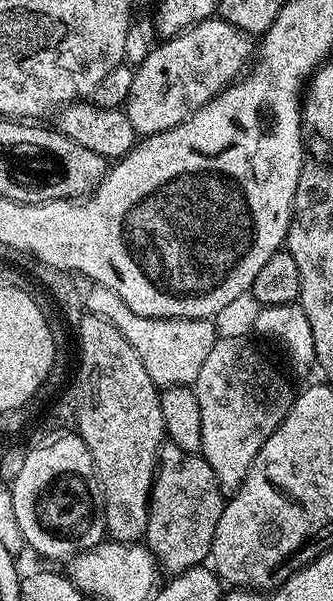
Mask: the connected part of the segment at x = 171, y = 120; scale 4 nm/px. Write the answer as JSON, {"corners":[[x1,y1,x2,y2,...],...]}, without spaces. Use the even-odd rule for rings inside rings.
{"corners":[[221,18,200,22,179,36,163,39,161,43,143,58,142,65,134,68,132,90,124,105,128,122,132,122,139,137,172,130,214,96,219,96,243,75,256,48,251,37]]}

